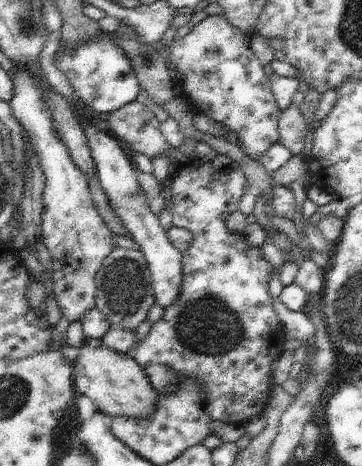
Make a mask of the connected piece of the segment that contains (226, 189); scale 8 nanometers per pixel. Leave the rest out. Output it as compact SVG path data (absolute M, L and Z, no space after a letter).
M201 162L185 164L185 166L181 166L173 176L169 176L169 196L171 196L171 210L169 210L169 214L171 214L171 218L173 218L173 220L171 220L171 228L185 228L185 230L189 230L189 232L193 234L191 246L181 252L181 292L179 292L179 296L175 298L175 302L163 312L161 320L157 320L157 322L151 326L151 330L147 332L147 336L145 336L133 350L127 352L127 356L129 356L131 360L135 360L135 362L141 366L143 374L149 378L149 382L151 382L151 386L155 388L157 394L167 394L169 388L177 384L177 376L179 376L179 374L181 374L181 376L187 376L187 378L199 380L199 384L203 384L203 386L209 390L205 412L211 416L211 422L223 422L223 424L243 424L243 422L245 422L245 416L247 416L249 412L263 410L263 408L267 406L267 398L269 398L271 388L273 388L271 364L277 362L277 358L281 356L281 350L283 350L283 346L281 346L283 334L281 334L281 332L275 332L277 326L279 326L279 318L277 318L275 308L273 308L275 302L267 296L267 282L269 282L269 276L271 276L271 268L269 268L267 260L263 258L261 248L249 246L247 240L243 238L243 234L233 234L233 232L227 232L227 228L225 228L229 214L231 214L233 210L237 210L239 200L241 200L243 194L247 194L247 190L249 190L249 182L247 182L247 178L245 178L245 174L243 174L241 168L235 168L235 170L231 170L231 168L229 168L229 170L227 170L227 168L223 168L223 170L213 170L211 162L207 162L207 164L201 164Z

